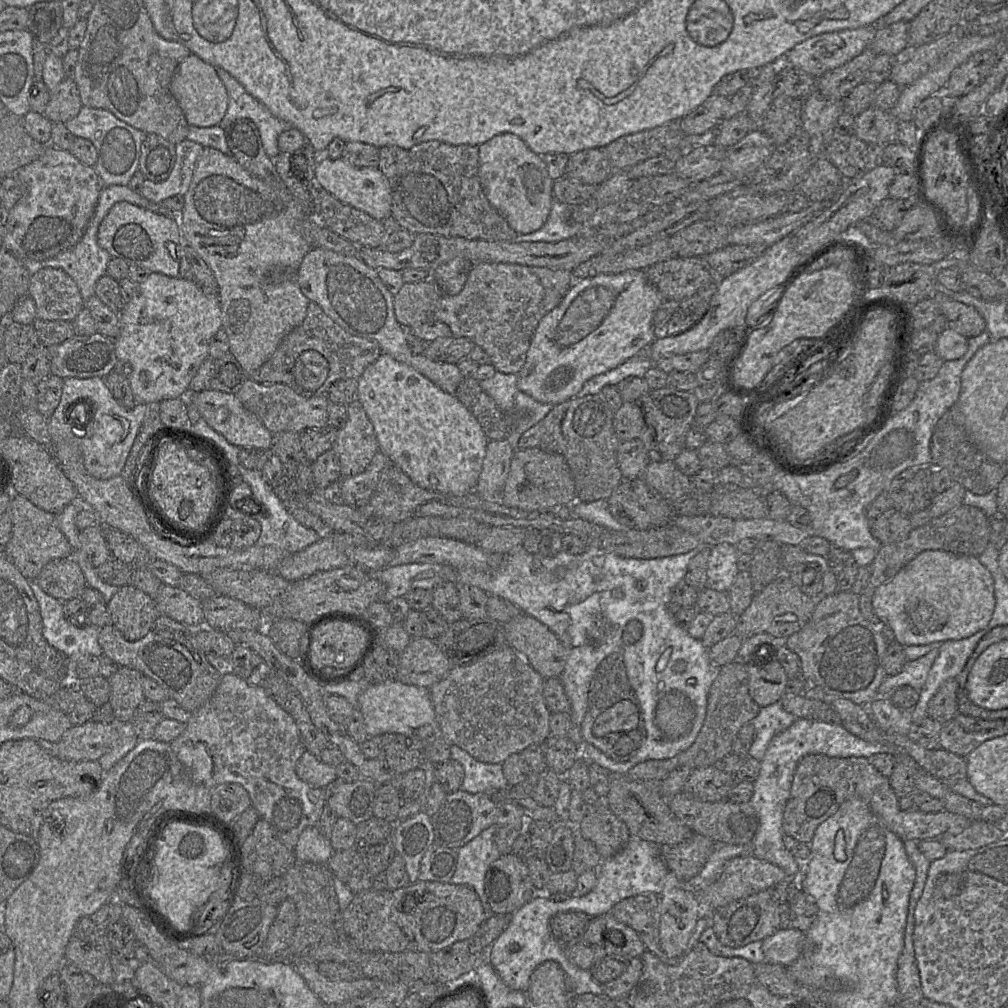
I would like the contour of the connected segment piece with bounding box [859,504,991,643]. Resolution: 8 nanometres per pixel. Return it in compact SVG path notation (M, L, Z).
M962 504L940 518L932 519L928 524L914 528L905 539L899 542L881 545L870 565L868 584L859 596L859 607L862 615L866 620L878 626L888 643L893 642L895 638L893 631L886 623L878 618L873 610L872 598L876 589L891 580L901 569L924 551L938 550L950 552L955 555L979 557L989 546L990 538L990 518L979 508Z

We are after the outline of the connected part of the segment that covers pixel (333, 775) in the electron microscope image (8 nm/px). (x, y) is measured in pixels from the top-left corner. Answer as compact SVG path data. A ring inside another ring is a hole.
M307 750L298 759L295 771L301 780L315 788L325 788L337 779L336 767L323 763Z

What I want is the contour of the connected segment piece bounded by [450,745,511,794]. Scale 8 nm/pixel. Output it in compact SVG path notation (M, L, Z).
M456 745L450 746L450 752L451 759L463 766L463 791L471 794L499 792L511 786L503 774L502 764L480 762Z

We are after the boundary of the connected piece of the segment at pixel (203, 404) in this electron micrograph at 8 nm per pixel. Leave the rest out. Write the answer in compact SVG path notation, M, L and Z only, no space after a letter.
M208 389L197 394L189 394L188 391L184 398L187 399L187 406L188 402L193 402L207 424L232 445L239 448L270 450L273 433L253 413L244 407L235 394Z

